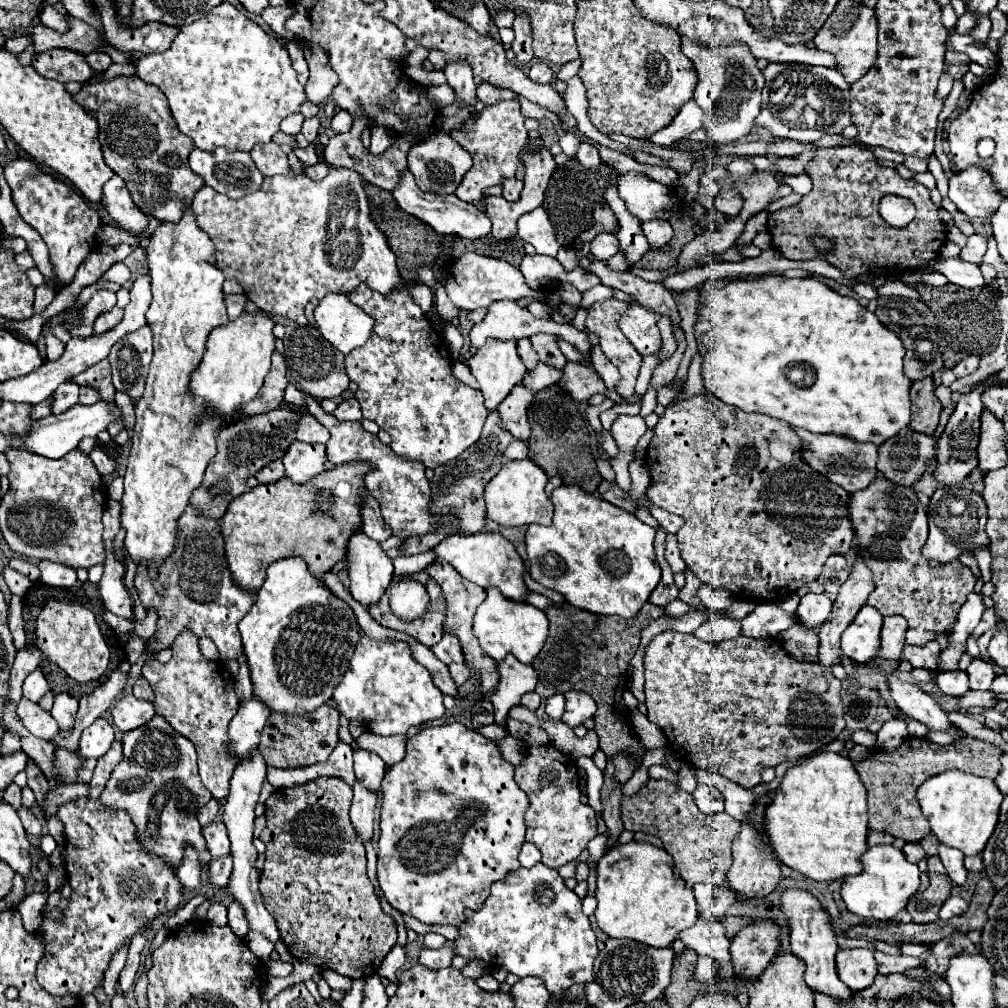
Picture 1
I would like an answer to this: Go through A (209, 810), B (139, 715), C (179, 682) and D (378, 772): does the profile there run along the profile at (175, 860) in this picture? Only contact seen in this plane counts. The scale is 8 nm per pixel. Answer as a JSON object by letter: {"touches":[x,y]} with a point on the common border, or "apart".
{"A":{"touches":[199,812]},"B":{"touches":[141,725]},"C":{"touches":[193,747]},"D":"apart"}

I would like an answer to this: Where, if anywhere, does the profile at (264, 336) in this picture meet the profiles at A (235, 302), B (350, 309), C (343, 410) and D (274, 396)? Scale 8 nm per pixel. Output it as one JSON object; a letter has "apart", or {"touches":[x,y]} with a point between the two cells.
{"A":{"touches":[238,317]},"B":"apart","C":"apart","D":{"touches":[261,386]}}

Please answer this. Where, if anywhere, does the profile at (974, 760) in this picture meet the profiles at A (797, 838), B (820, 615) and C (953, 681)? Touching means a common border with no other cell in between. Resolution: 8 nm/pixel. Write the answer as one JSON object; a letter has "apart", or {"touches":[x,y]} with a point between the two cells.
{"A":{"touches":[866,796]},"B":"apart","C":"apart"}

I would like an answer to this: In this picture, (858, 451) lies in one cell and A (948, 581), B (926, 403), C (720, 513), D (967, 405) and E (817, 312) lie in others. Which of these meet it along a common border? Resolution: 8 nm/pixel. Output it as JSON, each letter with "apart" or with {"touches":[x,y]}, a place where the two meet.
{"A":{"touches":[862,489]},"B":"apart","C":{"touches":[814,469]},"D":"apart","E":{"touches":[835,435]}}

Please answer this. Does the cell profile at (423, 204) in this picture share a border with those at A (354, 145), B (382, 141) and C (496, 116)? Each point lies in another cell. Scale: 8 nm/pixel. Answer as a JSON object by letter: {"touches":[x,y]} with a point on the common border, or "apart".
{"A":{"touches":[399,180]},"B":"apart","C":{"touches":[462,199]}}

